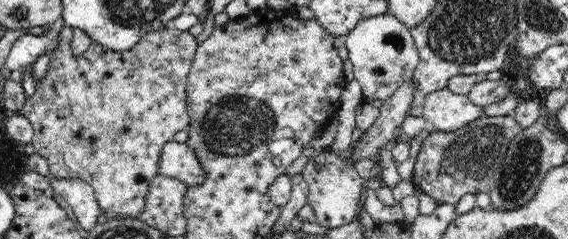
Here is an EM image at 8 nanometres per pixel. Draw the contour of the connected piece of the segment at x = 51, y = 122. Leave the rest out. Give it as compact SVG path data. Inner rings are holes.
M59 24L60 36L59 44L54 47L46 75L36 84L35 92L31 97L26 97L23 108L18 111L19 115L24 115L33 126L34 136L31 143L34 145L35 153L43 156L48 160L50 174L57 178L77 178L86 181L93 189L100 205L100 208L105 212L116 213L121 217L135 217L139 213L145 211L145 197L149 193L149 183L151 179L160 175L159 159L161 159L161 149L167 141L173 141L175 133L183 131L189 126L189 113L187 113L187 98L186 98L186 79L190 71L191 63L195 57L197 49L196 37L191 33L178 31L177 29L164 28L157 31L151 31L143 37L139 44L133 45L129 51L111 50L99 43L93 42L83 55L75 55L71 52L71 41L73 31L71 27Z

